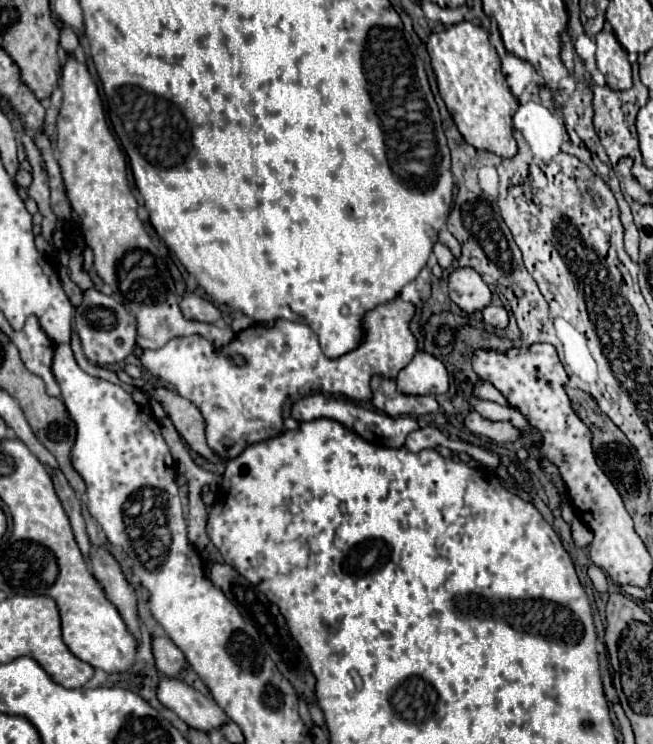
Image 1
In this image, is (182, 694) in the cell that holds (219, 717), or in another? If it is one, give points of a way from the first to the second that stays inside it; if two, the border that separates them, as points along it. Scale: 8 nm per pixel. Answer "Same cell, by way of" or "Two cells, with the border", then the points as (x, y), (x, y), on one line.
Same cell, by way of (199, 712)

